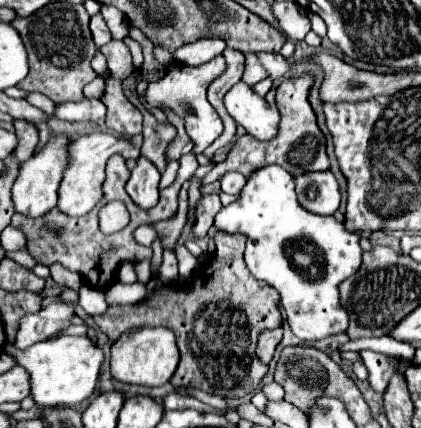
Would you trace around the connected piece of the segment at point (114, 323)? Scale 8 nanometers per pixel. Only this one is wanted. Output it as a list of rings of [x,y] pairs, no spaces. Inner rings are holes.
[[[217,232],[215,234],[215,254],[209,262],[203,262],[199,268],[203,270],[195,270],[191,276],[191,286],[171,286],[171,292],[159,294],[157,298],[153,298],[149,304],[145,306],[109,306],[109,310],[101,316],[93,316],[95,324],[99,326],[101,332],[105,332],[109,336],[109,340],[119,340],[127,330],[137,328],[137,326],[165,326],[169,330],[175,332],[177,336],[177,346],[181,352],[181,360],[179,366],[171,378],[171,384],[177,388],[181,384],[189,384],[195,386],[199,390],[211,392],[211,394],[221,394],[225,398],[243,398],[247,394],[251,394],[261,378],[267,374],[267,366],[259,362],[257,354],[255,354],[255,342],[257,342],[257,334],[265,328],[279,328],[283,318],[279,312],[279,294],[275,292],[275,288],[267,286],[265,282],[259,282],[251,276],[251,272],[247,270],[247,264],[243,260],[243,252],[245,252],[245,236],[243,234],[223,234]],[[191,342],[199,342],[195,348],[191,348]]]

